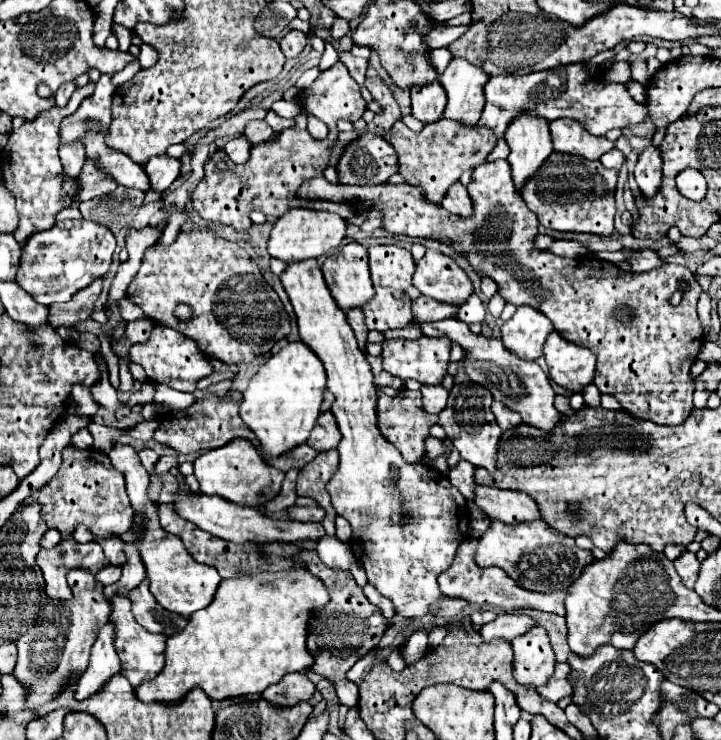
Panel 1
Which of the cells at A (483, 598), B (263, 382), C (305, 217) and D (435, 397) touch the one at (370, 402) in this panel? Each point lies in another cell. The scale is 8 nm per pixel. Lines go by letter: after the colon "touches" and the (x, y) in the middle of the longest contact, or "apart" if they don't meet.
A: touches (448, 565)
B: touches (318, 358)
C: touches (301, 260)
D: apart

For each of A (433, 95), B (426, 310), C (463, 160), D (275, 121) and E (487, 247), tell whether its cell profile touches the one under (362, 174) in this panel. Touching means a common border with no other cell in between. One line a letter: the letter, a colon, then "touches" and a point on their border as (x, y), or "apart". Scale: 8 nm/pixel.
A: apart
B: apart
C: touches (394, 150)
D: apart
E: touches (362, 185)

